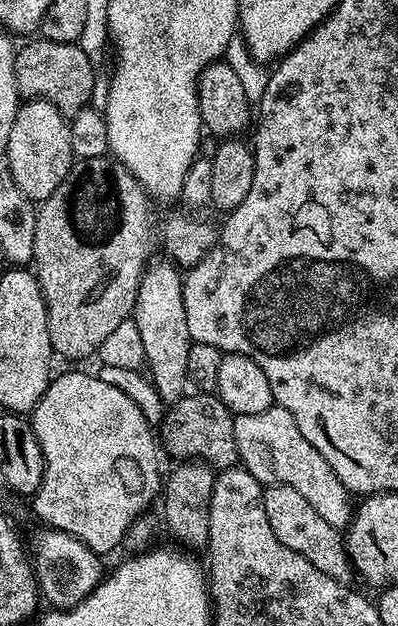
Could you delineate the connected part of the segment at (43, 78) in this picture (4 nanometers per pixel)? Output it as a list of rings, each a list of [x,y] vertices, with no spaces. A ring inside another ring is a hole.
[[[45,39],[27,41],[30,42],[23,49],[21,46],[17,50],[16,79],[19,93],[26,99],[50,101],[62,112],[63,117],[73,119],[81,109],[91,104],[90,96],[95,96],[95,65],[77,43],[69,45]]]

